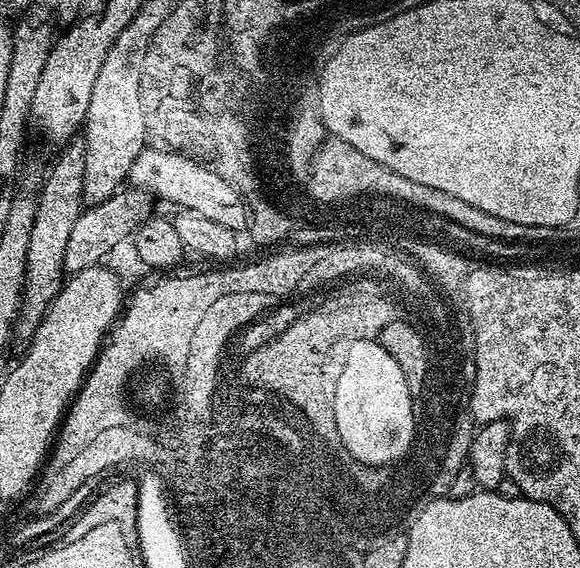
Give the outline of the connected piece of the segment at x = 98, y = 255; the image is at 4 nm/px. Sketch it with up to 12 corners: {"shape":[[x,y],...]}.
{"shape":[[128,186],[87,205],[66,242],[65,269],[99,265],[153,215]]}

